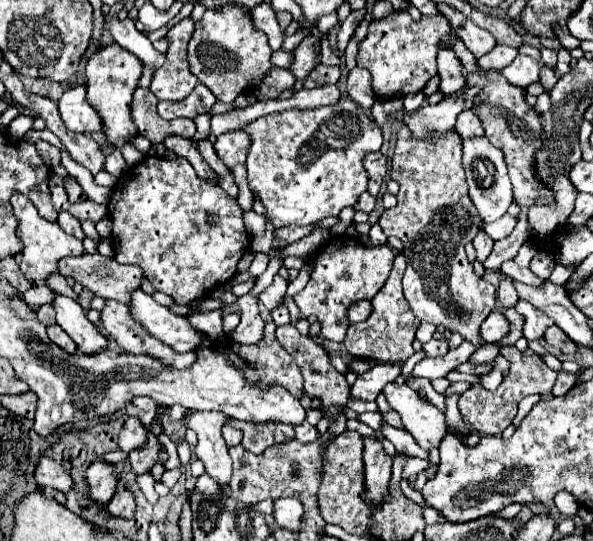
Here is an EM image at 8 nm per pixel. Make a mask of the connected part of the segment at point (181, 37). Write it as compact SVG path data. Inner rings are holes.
M185 17L167 33L167 59L154 73L150 90L160 101L177 101L187 97L197 87L197 77L187 63L187 43L195 31L195 21Z

